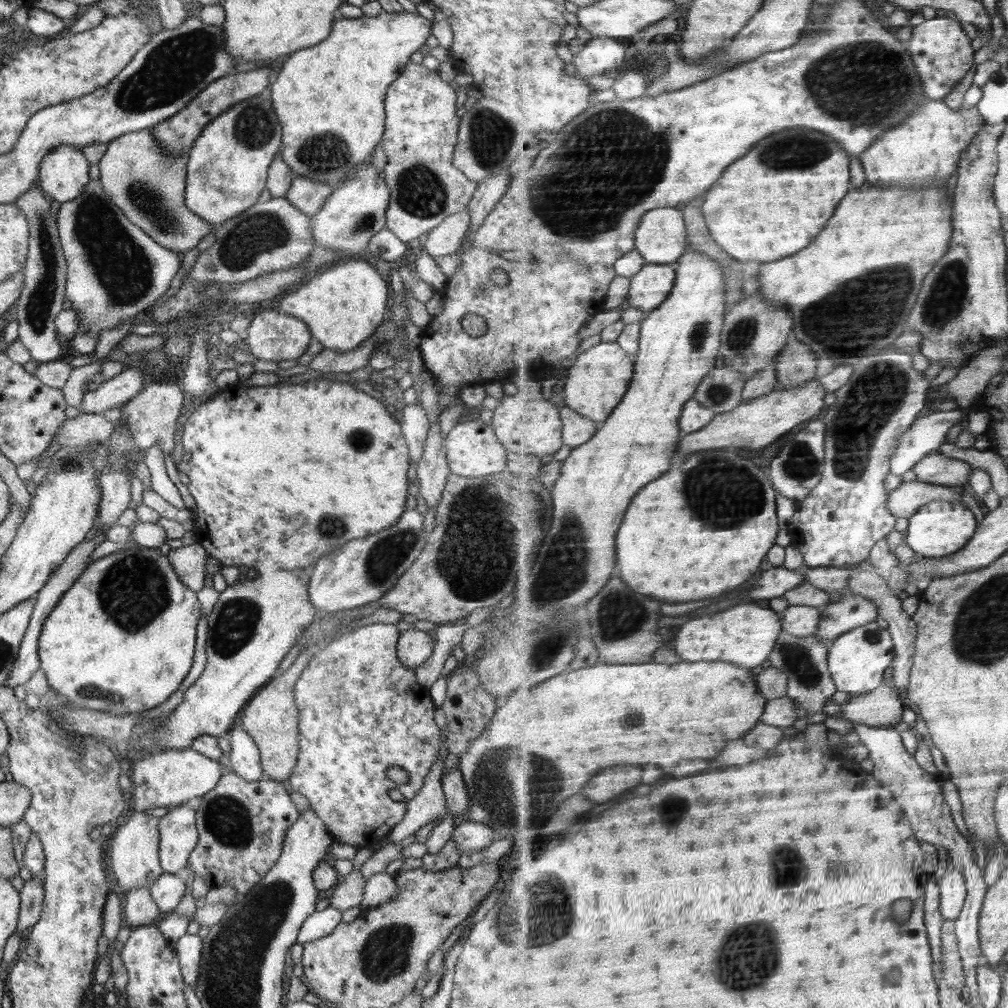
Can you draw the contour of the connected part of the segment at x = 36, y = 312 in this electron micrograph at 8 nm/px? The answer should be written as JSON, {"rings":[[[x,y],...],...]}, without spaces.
{"rings":[[[30,187],[14,202],[29,224],[29,249],[24,265],[24,286],[14,306],[13,318],[19,324],[17,339],[25,346],[34,362],[54,361],[62,352],[56,339],[54,319],[63,311],[67,283],[67,262],[59,241],[59,232],[52,216],[51,199],[38,187]]]}

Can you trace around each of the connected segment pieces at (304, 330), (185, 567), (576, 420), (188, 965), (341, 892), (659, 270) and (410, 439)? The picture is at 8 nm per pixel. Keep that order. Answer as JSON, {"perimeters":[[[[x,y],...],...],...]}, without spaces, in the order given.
{"perimeters":[[[[262,310],[252,316],[248,327],[248,336],[245,342],[256,360],[272,360],[278,362],[282,359],[299,359],[306,353],[312,333],[306,323],[295,316],[287,315],[279,310]]],[[[198,542],[170,549],[167,556],[178,579],[194,593],[204,587],[207,557],[205,548]]],[[[561,403],[561,415],[565,424],[564,442],[572,448],[590,442],[599,431],[595,420],[580,414],[577,410],[563,403]]],[[[186,933],[178,939],[177,945],[174,948],[180,963],[183,981],[192,986],[193,989],[197,985],[202,947],[200,936]]],[[[358,870],[341,878],[340,882],[329,891],[329,904],[341,910],[350,910],[354,906],[359,906],[364,894],[365,878]]],[[[676,263],[646,265],[633,278],[630,304],[648,313],[655,311],[670,298],[678,278]]],[[[419,403],[407,404],[397,414],[401,423],[401,431],[409,448],[411,460],[418,462],[424,452],[425,440],[430,422],[425,408]]]]}

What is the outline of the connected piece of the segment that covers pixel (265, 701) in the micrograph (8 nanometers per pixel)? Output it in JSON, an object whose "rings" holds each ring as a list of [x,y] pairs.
{"rings":[[[316,648],[302,650],[290,668],[280,677],[271,679],[256,692],[248,705],[240,712],[237,722],[252,737],[260,751],[260,764],[265,778],[286,783],[294,770],[299,755],[299,720],[298,708],[294,702],[294,686],[301,672],[306,668]]]}

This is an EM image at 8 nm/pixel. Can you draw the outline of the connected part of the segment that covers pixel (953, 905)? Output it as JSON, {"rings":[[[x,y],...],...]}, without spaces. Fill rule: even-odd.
{"rings":[[[955,868],[939,881],[941,886],[942,912],[946,920],[955,921],[963,914],[969,897],[967,876],[964,870]]]}

